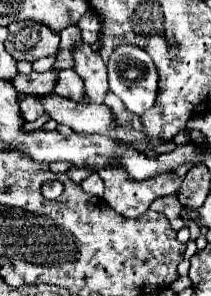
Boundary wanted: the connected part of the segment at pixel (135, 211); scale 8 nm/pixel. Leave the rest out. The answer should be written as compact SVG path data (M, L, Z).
M104 167L98 175L106 185L102 199L124 217L140 217L148 211L154 199L176 195L182 185L182 177L176 175L156 175L150 183L148 179L144 179L144 183L136 183L136 179L128 179L128 175L124 175L124 167Z

